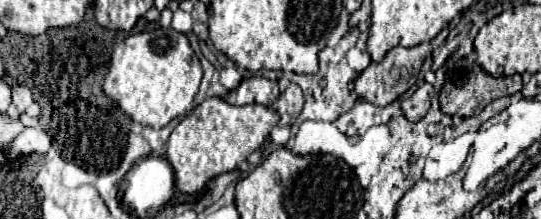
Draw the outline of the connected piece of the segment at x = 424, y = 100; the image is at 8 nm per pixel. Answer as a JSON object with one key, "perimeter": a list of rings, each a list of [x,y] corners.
{"perimeter":[[[423,84],[423,86],[419,86],[413,92],[413,96],[409,96],[407,100],[401,102],[403,114],[405,114],[405,118],[409,122],[417,122],[417,120],[421,120],[427,114],[427,110],[431,106],[431,92],[433,92],[433,86],[431,84]]]}

